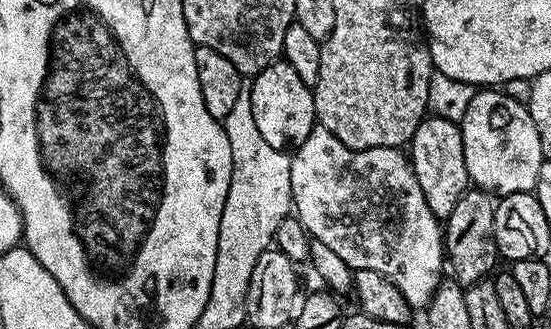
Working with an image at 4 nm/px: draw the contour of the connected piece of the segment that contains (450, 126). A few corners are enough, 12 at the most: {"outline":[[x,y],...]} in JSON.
{"outline":[[427,115],[408,145],[444,222],[472,185],[459,125]]}

